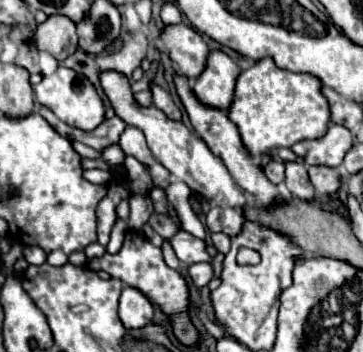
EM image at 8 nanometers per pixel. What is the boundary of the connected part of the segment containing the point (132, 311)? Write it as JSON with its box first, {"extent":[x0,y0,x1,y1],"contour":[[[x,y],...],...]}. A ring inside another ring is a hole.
{"extent":[118,287,154,329],"contour":[[[124,287],[120,295],[120,307],[118,315],[124,327],[128,329],[140,329],[146,327],[154,317],[152,303],[134,287]]]}

